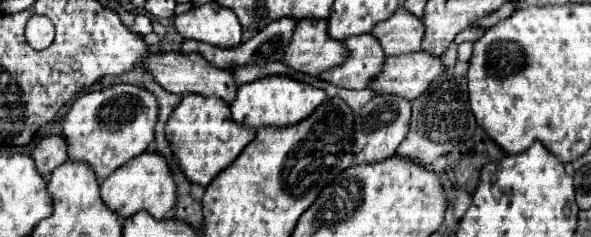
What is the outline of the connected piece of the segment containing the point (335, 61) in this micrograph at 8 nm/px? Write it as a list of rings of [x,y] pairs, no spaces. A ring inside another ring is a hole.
[[[305,18],[299,22],[283,60],[299,72],[321,74],[329,68],[341,66],[341,62],[345,62],[345,56],[345,42],[329,36],[327,20]]]

